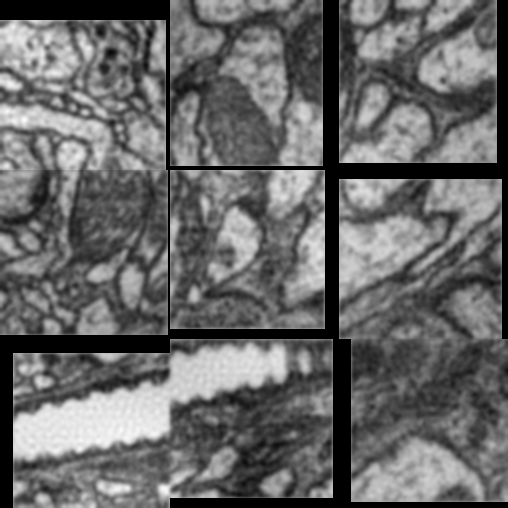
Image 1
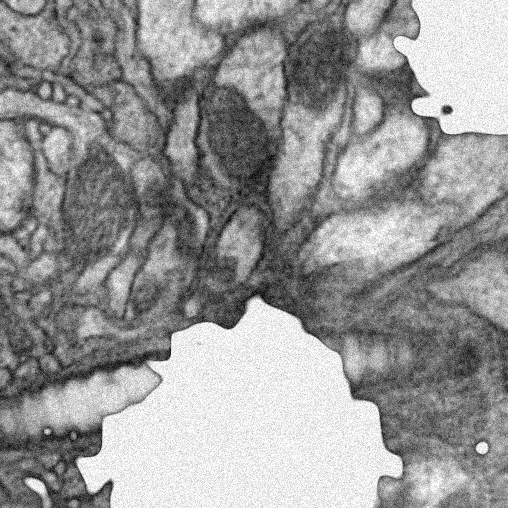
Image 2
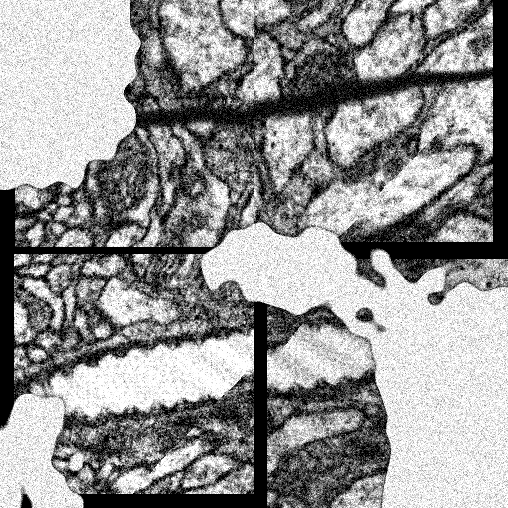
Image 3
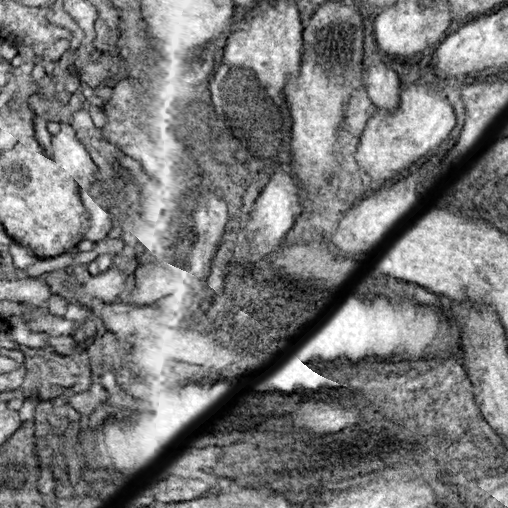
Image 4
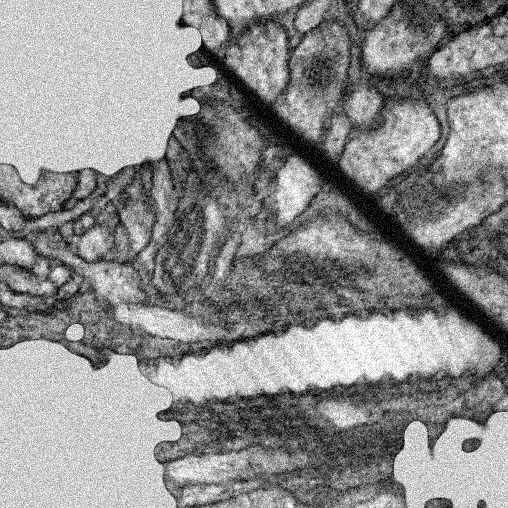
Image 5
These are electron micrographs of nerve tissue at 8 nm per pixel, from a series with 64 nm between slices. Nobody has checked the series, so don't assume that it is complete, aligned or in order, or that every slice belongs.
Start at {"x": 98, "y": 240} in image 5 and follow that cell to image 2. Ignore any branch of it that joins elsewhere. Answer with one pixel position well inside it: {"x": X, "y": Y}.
{"x": 47, "y": 267}

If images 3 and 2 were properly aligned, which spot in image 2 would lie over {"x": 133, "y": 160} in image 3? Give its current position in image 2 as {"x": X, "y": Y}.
{"x": 113, "y": 187}

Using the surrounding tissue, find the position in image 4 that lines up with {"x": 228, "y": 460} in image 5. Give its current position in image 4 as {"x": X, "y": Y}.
{"x": 213, "y": 456}

